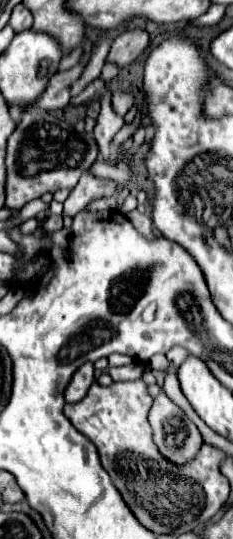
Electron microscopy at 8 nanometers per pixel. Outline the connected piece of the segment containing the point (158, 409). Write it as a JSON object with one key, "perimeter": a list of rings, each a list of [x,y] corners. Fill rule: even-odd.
{"perimeter":[[[161,393],[153,401],[153,407],[149,411],[149,423],[159,453],[175,465],[191,461],[203,445],[197,427],[165,393]]]}

